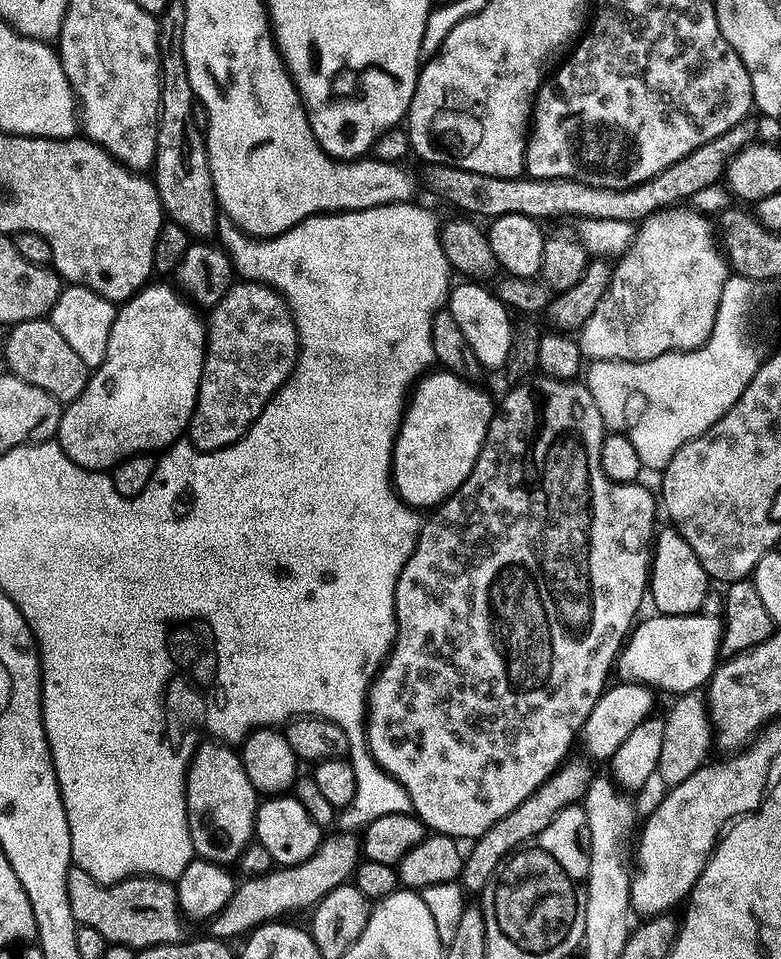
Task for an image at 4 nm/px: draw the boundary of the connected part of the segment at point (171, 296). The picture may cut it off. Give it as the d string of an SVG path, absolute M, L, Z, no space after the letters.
M160 284L149 286L144 291L133 296L117 311L114 330L110 334L110 346L106 350L106 358L102 366L91 373L86 390L82 398L78 398L72 404L64 408L64 417L60 423L60 435L58 443L62 446L64 453L73 460L80 468L87 468L89 472L99 472L101 470L111 470L124 460L132 456L141 454L156 454L161 450L167 450L181 439L180 436L189 431L192 423L192 415L196 413L196 401L200 399L200 379L204 373L204 357L208 351L208 329L205 317L200 317L201 313L175 287L167 288Z

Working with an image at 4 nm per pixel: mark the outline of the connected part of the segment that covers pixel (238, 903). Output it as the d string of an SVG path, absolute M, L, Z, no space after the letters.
M339 831L323 841L319 850L306 862L293 868L277 867L275 871L256 879L245 879L236 889L236 896L221 913L207 925L207 935L213 940L233 942L241 936L247 937L265 924L288 918L291 912L315 909L330 893L345 887L355 877L356 869L362 863L361 837L350 832Z

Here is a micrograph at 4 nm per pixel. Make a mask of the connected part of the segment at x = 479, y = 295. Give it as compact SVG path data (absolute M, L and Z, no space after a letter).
M462 282L466 284L460 284L451 289L450 292L450 313L454 318L454 322L458 324L458 329L462 330L462 334L465 335L465 342L468 344L468 351L474 357L476 355L476 360L478 363L481 364L484 368L504 368L508 364L508 359L512 356L512 347L516 344L516 328L512 325L512 319L514 319L513 313L510 309L505 306L505 304L496 297L495 291L491 287L483 288L485 286L483 283L480 282Z

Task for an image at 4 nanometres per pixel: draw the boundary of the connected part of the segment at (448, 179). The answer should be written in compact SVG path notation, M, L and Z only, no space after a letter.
M744 120L734 130L700 147L690 158L676 163L650 183L622 192L592 188L572 180L494 179L492 176L462 171L451 165L429 165L424 180L436 195L446 197L452 205L466 212L465 215L476 214L486 220L500 219L504 216L524 216L535 220L576 216L575 218L579 219L618 220L638 224L651 219L659 212L681 205L678 204L680 202L688 202L698 192L721 183L731 160L759 141L760 126L754 120Z

